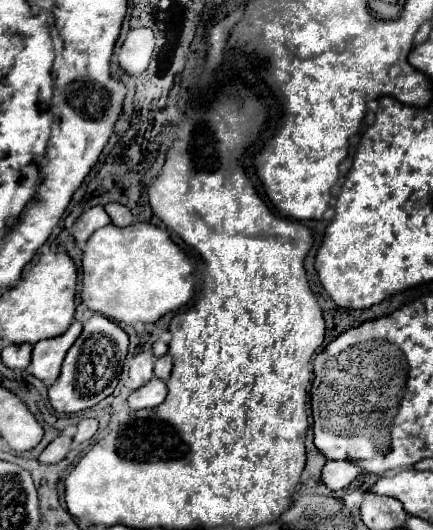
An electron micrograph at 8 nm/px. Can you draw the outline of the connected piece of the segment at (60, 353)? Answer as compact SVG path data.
M76 320L70 324L70 328L62 336L46 338L34 344L30 372L44 384L52 384L60 374L60 366L68 348L76 342L80 332L82 332L82 324Z

